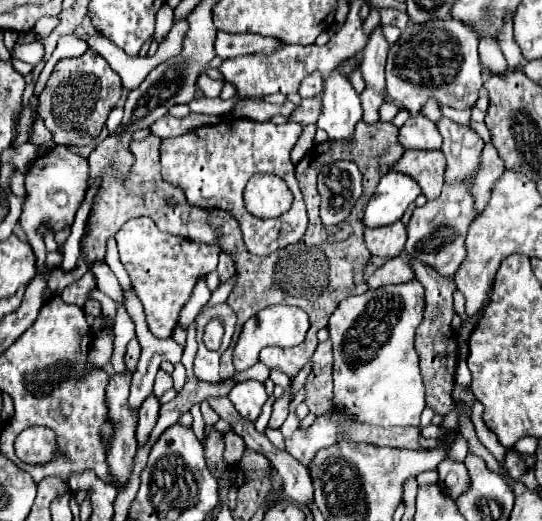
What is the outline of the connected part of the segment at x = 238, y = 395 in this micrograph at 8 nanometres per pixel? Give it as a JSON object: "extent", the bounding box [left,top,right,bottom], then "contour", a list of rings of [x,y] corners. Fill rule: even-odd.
{"extent":[227,380,267,422],"contour":[[[247,380],[247,382],[239,382],[231,388],[231,392],[227,394],[227,398],[233,402],[233,406],[237,408],[237,412],[255,422],[261,414],[261,408],[267,400],[267,392],[265,386],[261,382],[255,380]]]}

